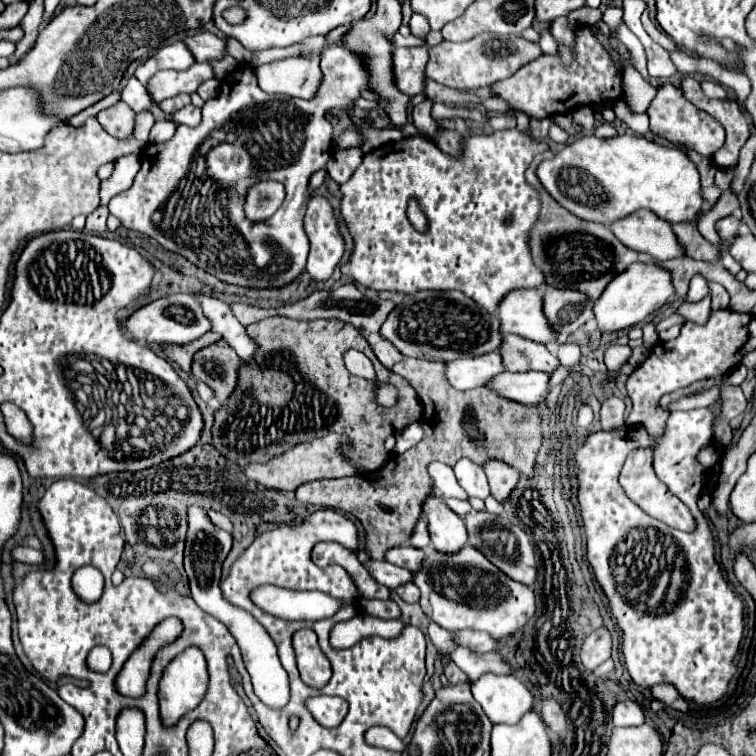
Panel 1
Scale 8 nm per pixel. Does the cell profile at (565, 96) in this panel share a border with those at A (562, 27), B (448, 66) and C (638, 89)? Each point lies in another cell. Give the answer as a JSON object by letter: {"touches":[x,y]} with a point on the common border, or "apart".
{"A":{"touches":[573,41]},"B":{"touches":[517,69]},"C":{"touches":[623,81]}}

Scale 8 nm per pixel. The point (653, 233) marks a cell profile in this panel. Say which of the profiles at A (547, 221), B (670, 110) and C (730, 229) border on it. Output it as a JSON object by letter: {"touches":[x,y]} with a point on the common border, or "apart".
{"A":{"touches":[629,247]},"B":"apart","C":"apart"}

